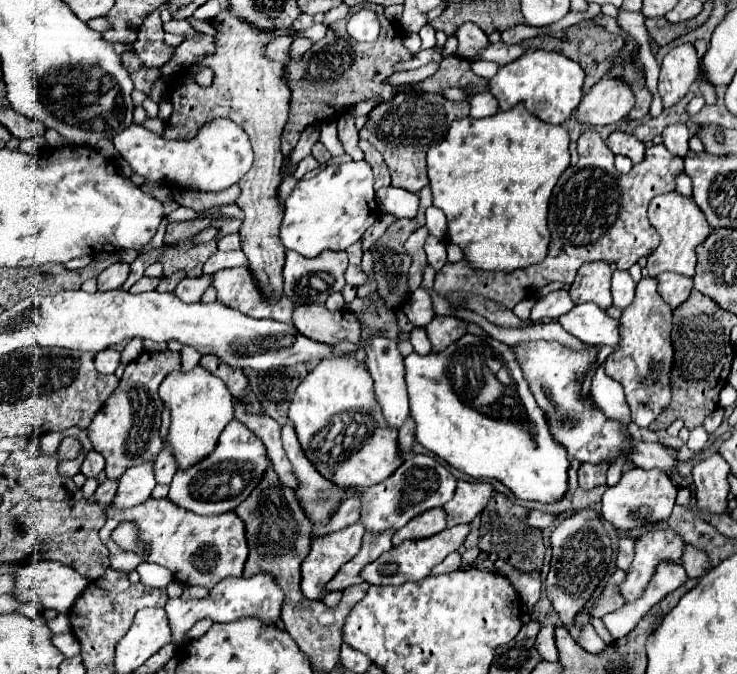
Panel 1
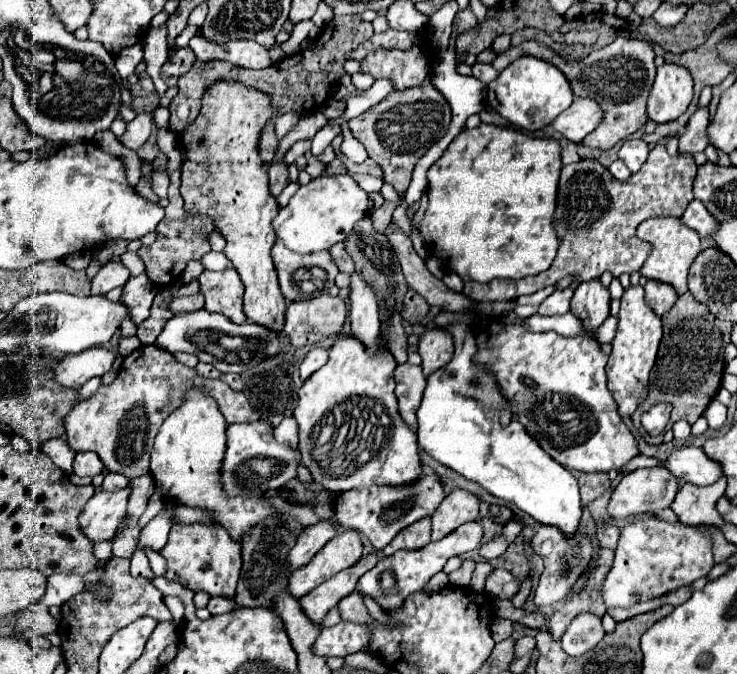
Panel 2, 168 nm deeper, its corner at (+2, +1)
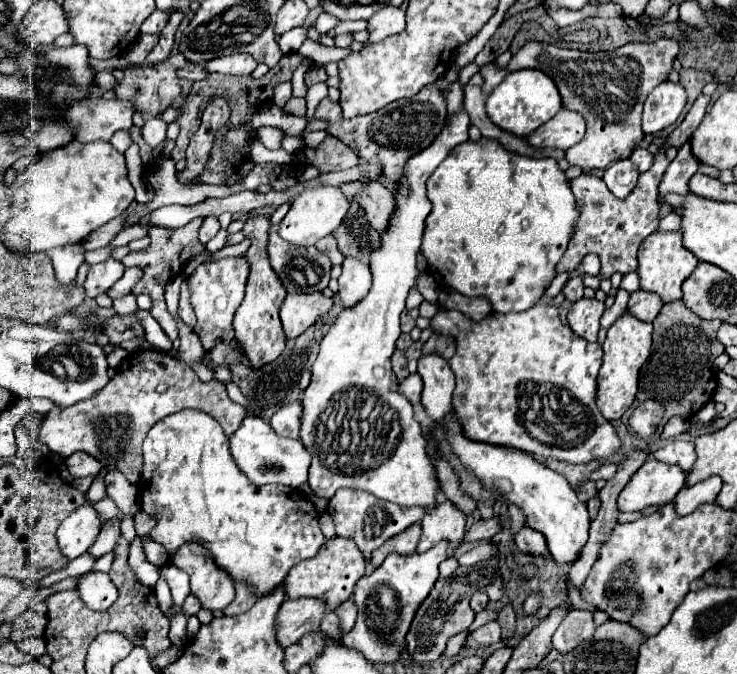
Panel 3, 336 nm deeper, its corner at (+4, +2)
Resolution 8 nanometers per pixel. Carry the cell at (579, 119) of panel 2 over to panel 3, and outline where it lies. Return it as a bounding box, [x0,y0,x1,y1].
[527,108,585,150]

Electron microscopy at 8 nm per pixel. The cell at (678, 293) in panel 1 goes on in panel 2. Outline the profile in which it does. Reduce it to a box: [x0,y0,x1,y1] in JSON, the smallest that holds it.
[645,281,677,317]

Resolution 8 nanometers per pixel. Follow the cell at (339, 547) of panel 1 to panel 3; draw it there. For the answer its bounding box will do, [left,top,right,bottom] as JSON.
[285,536,365,608]

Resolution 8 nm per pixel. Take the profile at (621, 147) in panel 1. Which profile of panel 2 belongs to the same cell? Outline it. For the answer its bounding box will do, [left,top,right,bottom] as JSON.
[619,139,649,173]

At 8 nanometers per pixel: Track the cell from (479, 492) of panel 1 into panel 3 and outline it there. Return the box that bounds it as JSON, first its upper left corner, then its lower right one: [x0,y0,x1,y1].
[417,502,467,552]

